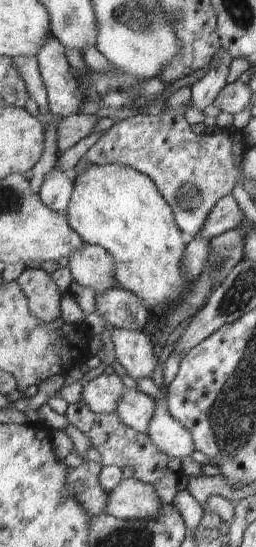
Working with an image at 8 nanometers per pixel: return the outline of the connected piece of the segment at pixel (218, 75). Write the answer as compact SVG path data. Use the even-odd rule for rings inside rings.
M223 47L217 49L207 72L199 82L192 85L192 101L195 108L203 111L206 106L213 104L216 96L227 83L228 68L233 59Z

